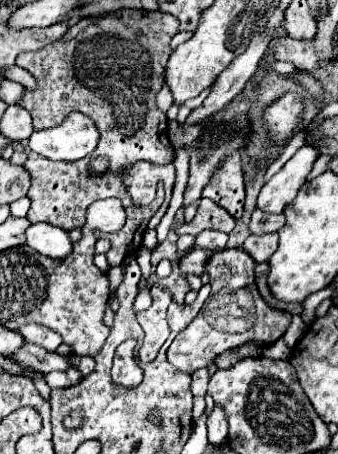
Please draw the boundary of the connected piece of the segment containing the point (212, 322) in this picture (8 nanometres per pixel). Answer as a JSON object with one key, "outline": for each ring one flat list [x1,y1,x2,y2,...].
{"outline":[[243,249,217,251,207,263,207,275,213,283,213,303,205,303,193,323,181,331,167,351,169,363,185,373,193,373,201,367,209,367,213,359,225,351,237,349,245,343,257,343,267,347,275,343,291,325,291,313,271,309,255,287,255,261]]}

